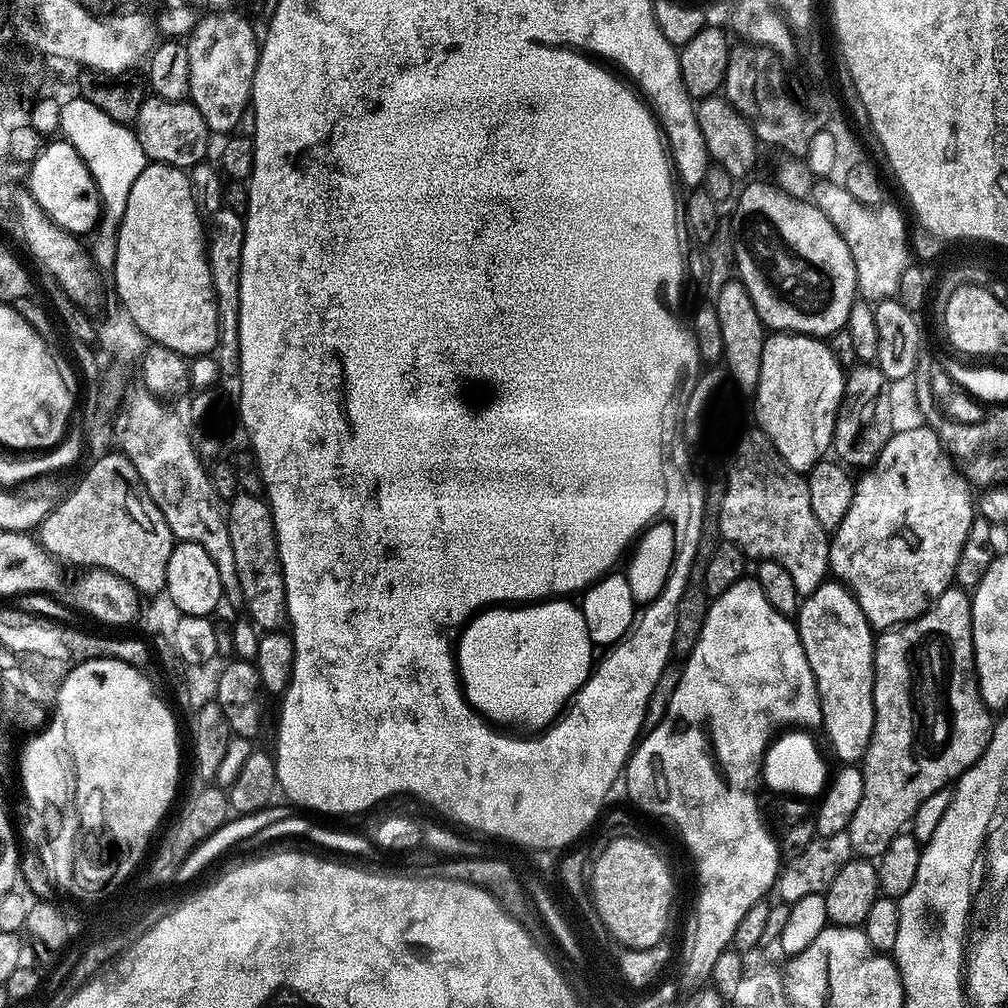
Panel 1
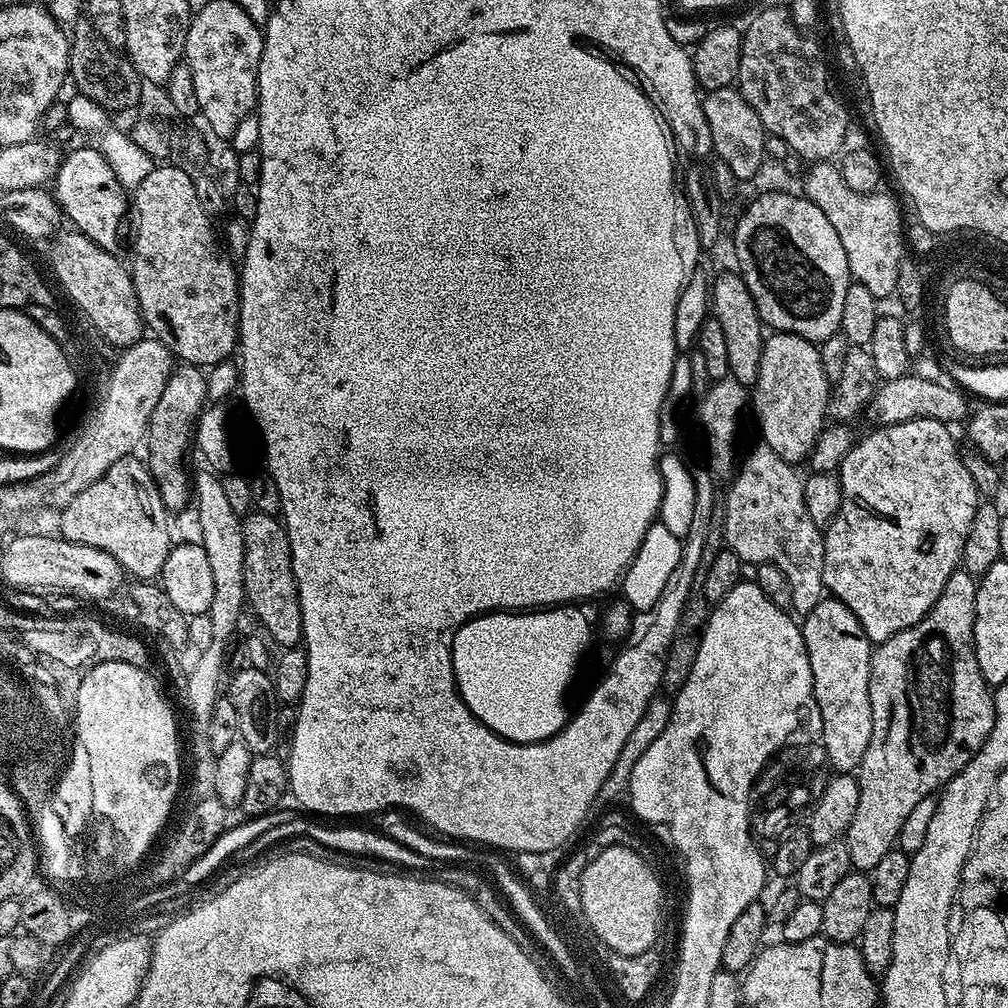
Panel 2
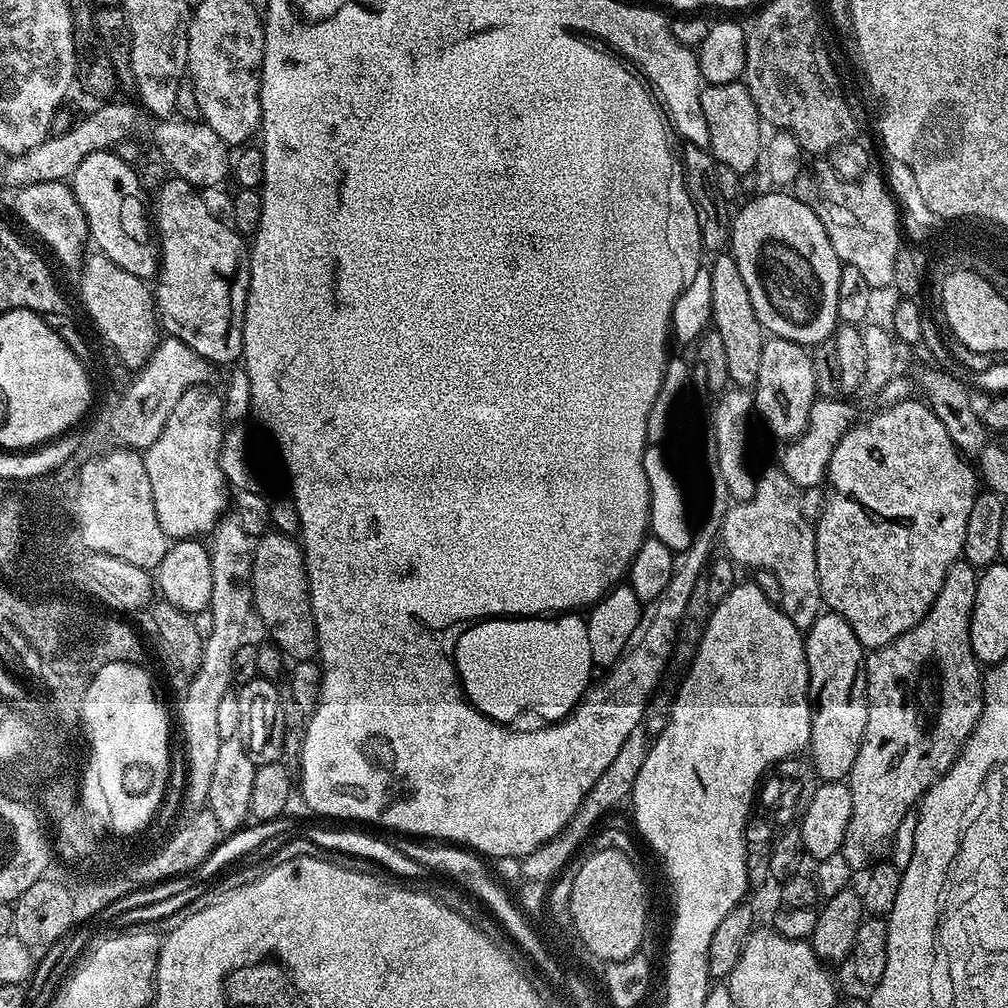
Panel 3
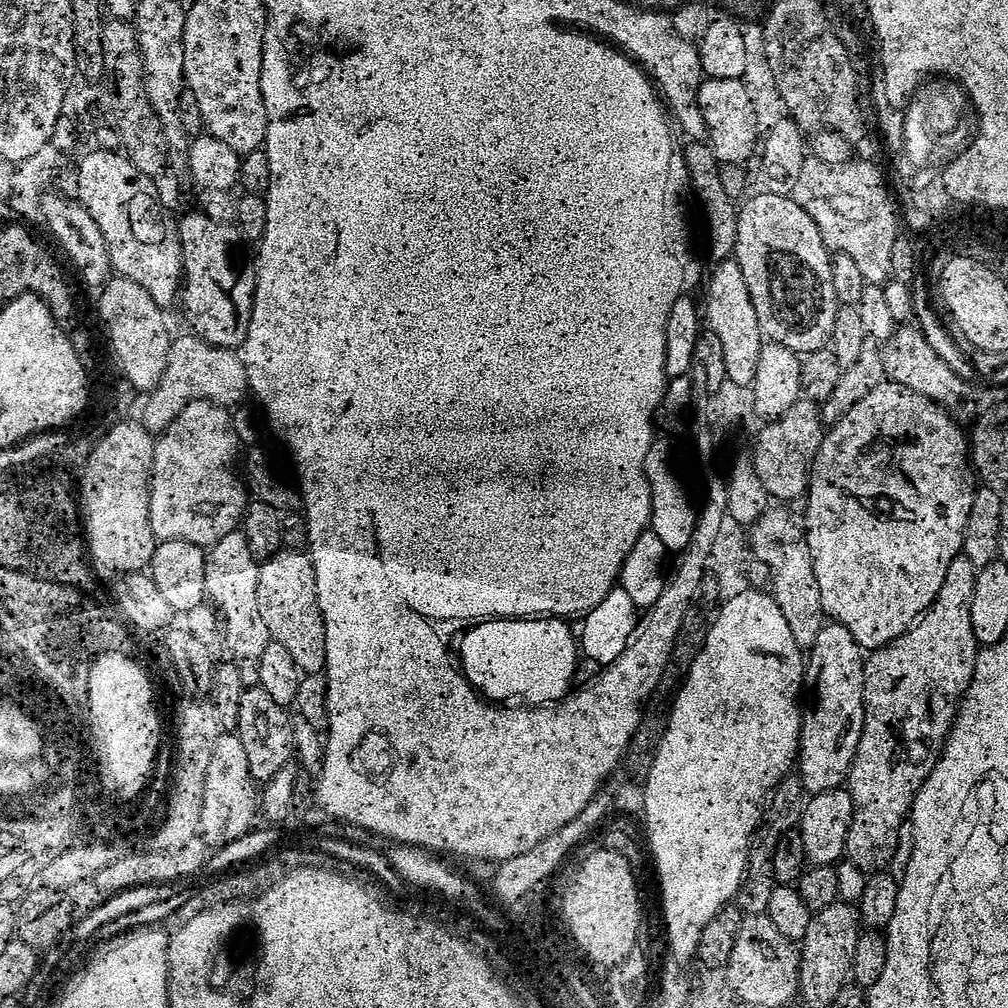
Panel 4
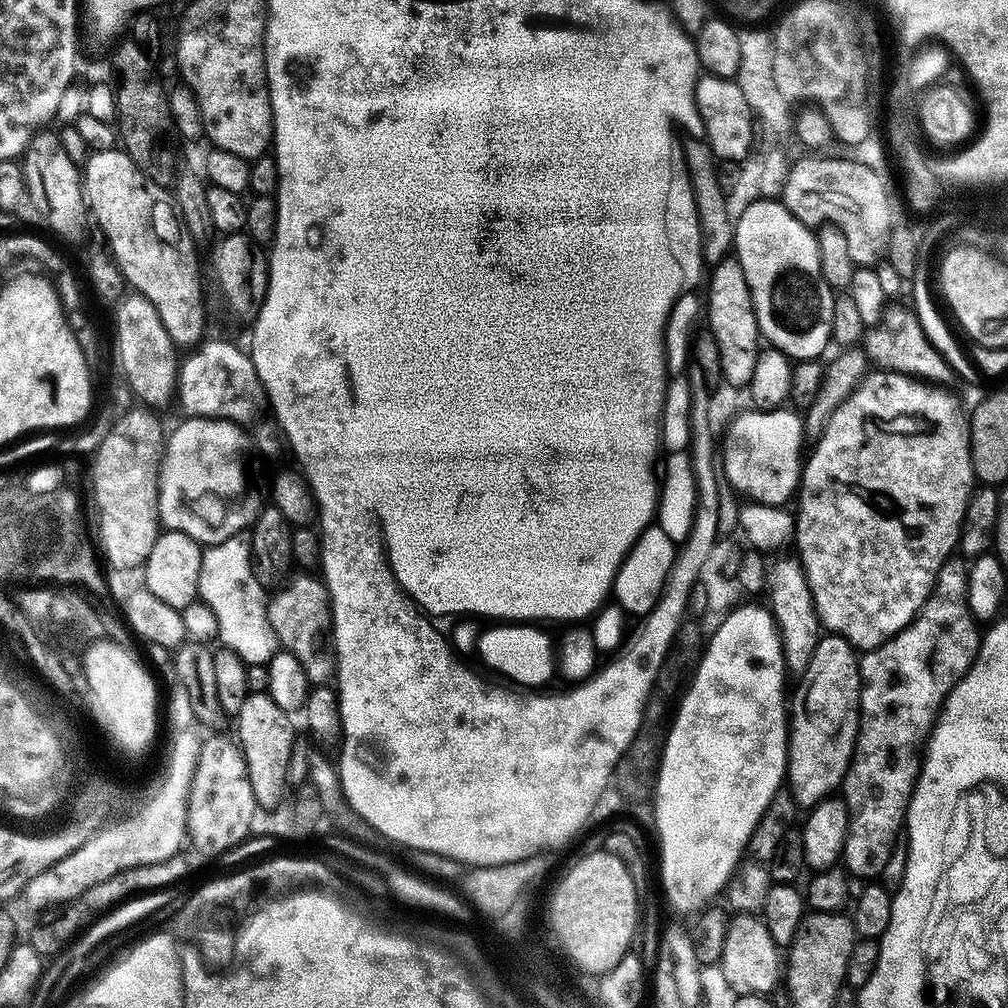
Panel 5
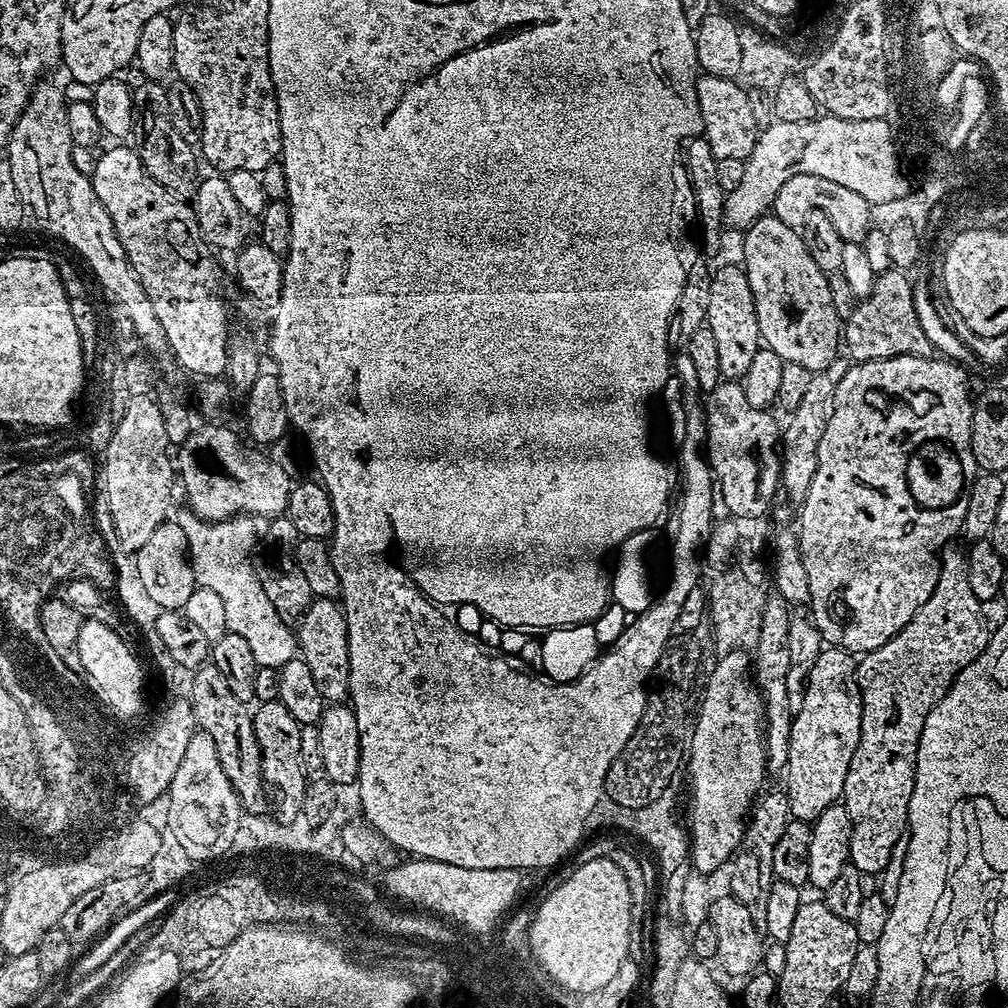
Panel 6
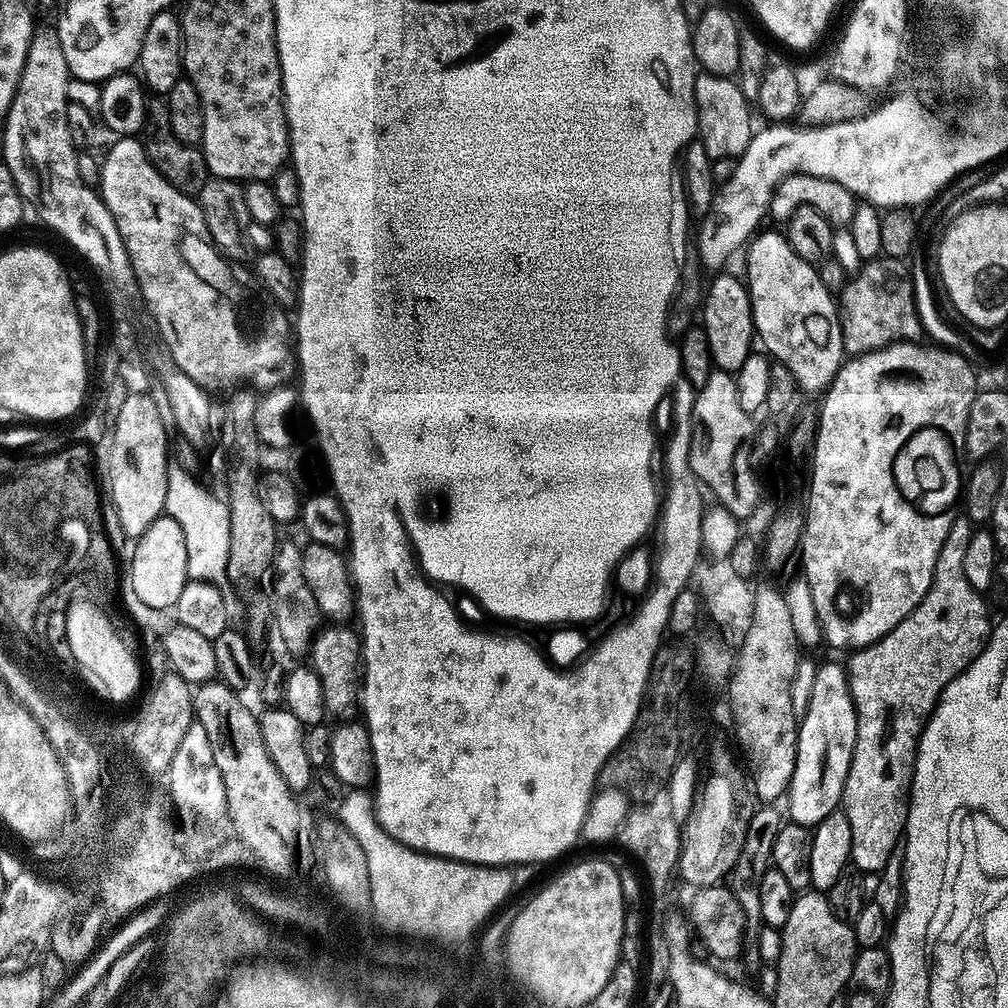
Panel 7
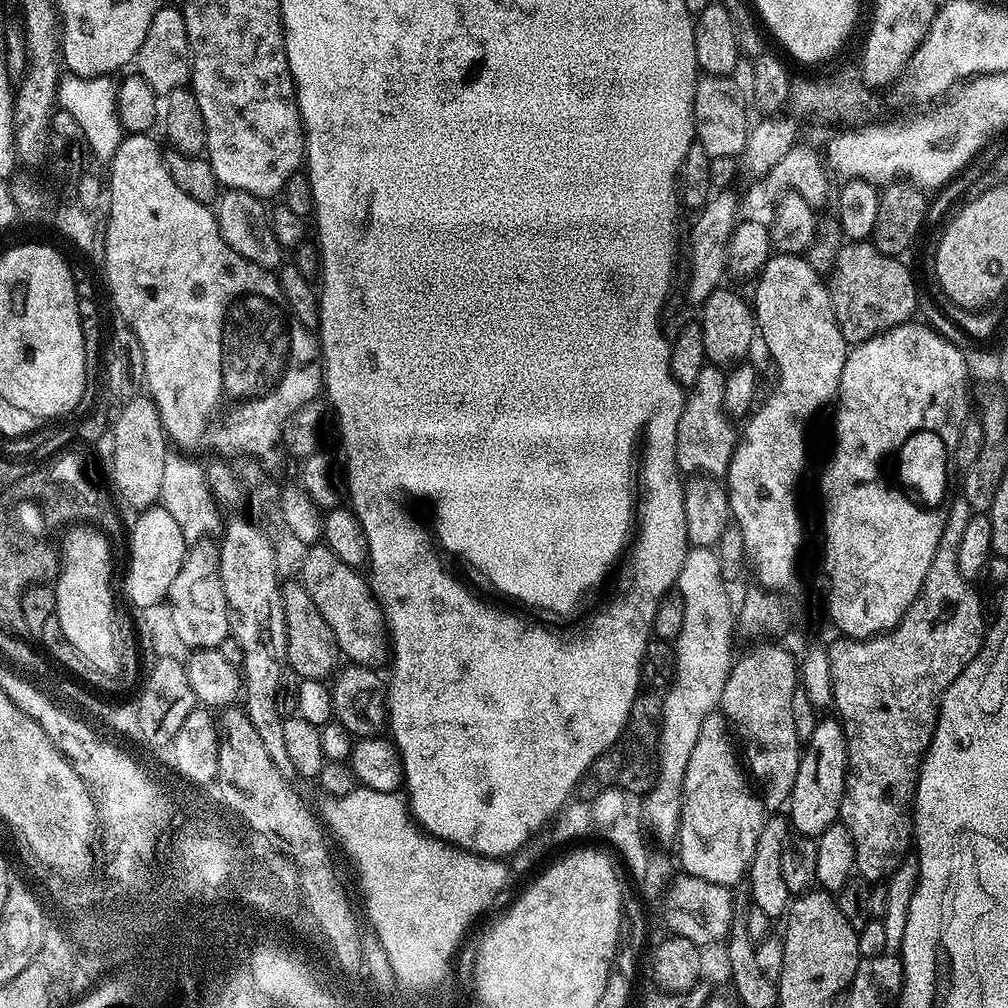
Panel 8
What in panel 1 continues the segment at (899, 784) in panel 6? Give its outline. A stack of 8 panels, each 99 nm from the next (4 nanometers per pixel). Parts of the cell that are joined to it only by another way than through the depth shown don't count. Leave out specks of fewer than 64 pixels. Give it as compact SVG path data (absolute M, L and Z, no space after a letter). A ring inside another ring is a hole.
M959 586L948 588L926 609L919 618L911 620L909 624L901 624L895 628L881 631L875 637L876 657L874 658L874 730L868 743L868 749L862 761L862 771L864 773L864 797L862 802L858 802L858 810L854 810L854 818L850 818L850 826L847 834L852 843L852 851L860 858L879 858L894 842L894 838L901 835L911 825L912 816L938 790L949 787L953 782L960 779L962 773L986 750L986 746L992 737L994 727L993 713L984 704L984 699L980 693L980 687L976 681L976 655L972 649L972 597L965 589Z

